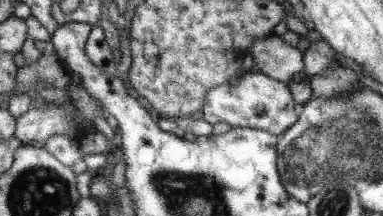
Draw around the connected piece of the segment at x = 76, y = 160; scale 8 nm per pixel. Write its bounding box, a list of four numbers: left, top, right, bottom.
[30,135,88,175]

